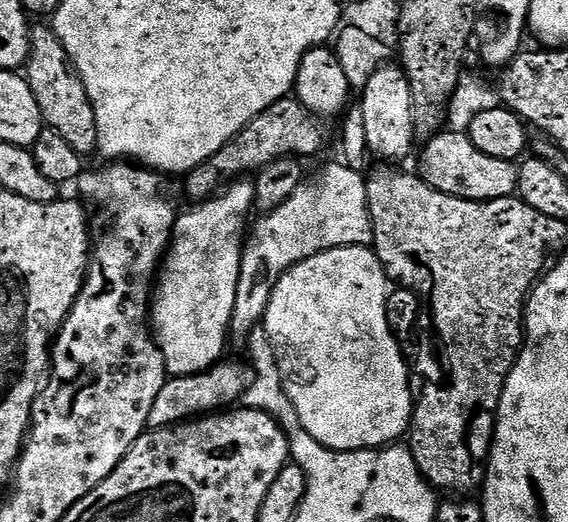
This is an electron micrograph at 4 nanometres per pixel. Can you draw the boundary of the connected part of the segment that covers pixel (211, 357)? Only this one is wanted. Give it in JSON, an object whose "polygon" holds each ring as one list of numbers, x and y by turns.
{"polygon":[[236,180,225,185,208,201,193,205,188,208,192,210,185,214,183,211,177,217,176,226,172,230,172,241,158,271,158,281,150,303,150,325,169,375,190,378,203,370,209,370,225,357,224,342,226,346,230,338,234,292,238,292,238,272,244,251,246,227,250,222,248,213,253,213,255,201,255,185,248,180]]}

